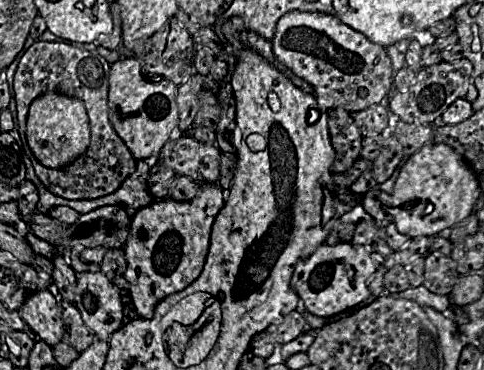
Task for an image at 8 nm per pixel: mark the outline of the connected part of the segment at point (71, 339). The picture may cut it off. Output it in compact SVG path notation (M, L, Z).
M60 299L60 310L63 324L62 341L79 353L83 352L95 340L94 332L87 327L74 303Z

